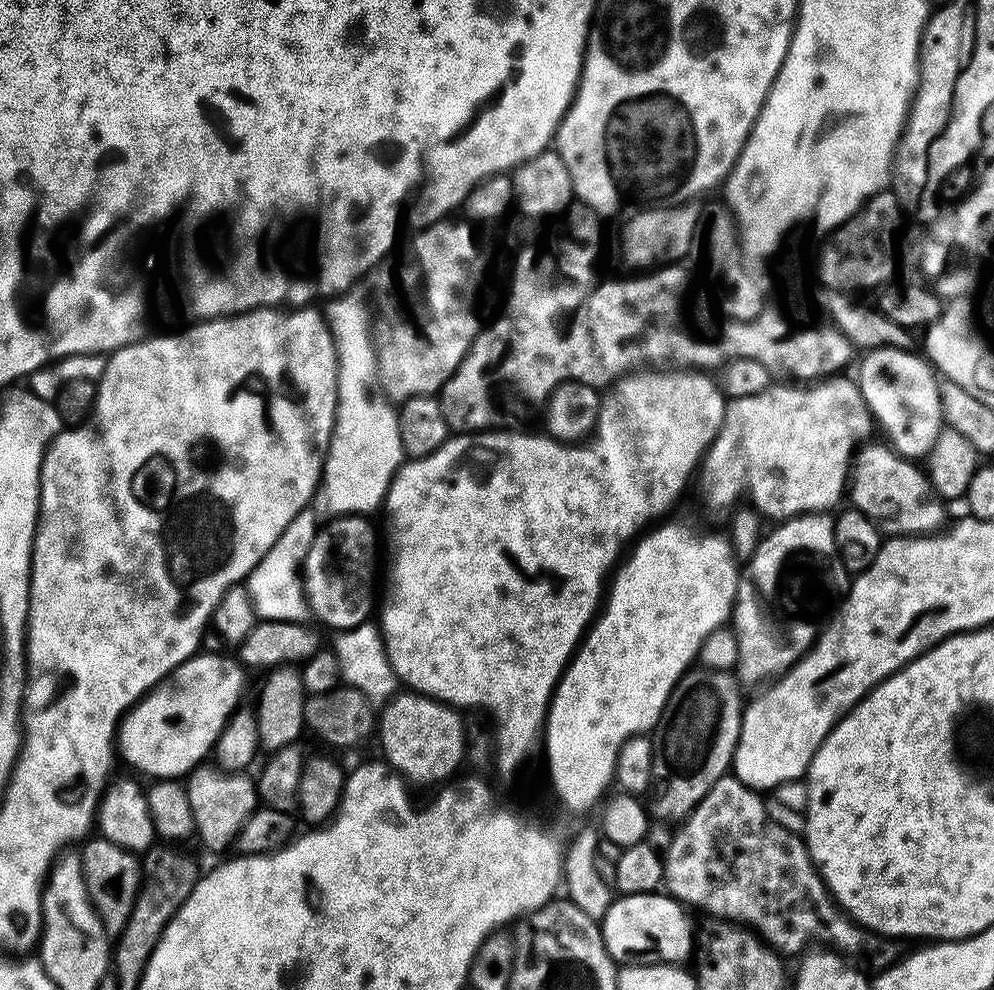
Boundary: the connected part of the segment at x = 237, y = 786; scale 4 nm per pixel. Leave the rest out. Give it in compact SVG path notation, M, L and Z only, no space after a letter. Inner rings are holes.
M219 767L196 768L192 777L186 780L188 801L192 811L192 823L195 835L212 852L220 852L223 848L231 849L240 827L250 818L250 814L258 807L258 788L252 780L239 771L225 771Z

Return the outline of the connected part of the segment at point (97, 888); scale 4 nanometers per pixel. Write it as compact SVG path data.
M103 838L95 839L89 839L83 845L84 852L79 853L80 864L84 868L88 897L92 899L92 905L102 922L104 931L109 937L116 938L119 937L120 931L126 926L132 913L136 895L140 889L142 864L133 853L126 851L122 846Z

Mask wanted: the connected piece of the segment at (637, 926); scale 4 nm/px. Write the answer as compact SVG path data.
M655 891L617 895L606 910L603 919L599 921L606 950L617 965L632 966L637 963L636 932L644 936L648 928L652 928L652 932L656 932L656 928L664 928L664 932L668 932L668 940L672 940L672 948L664 948L664 962L679 965L687 956L689 959L694 948L693 933L692 936L688 933L689 913L684 911L682 915L676 916L676 912L672 912L672 916L668 916L668 904L673 897L667 894L658 895Z

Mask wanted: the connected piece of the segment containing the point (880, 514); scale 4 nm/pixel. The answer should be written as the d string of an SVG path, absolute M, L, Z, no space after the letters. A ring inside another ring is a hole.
M887 443L860 445L850 465L847 495L852 495L851 507L872 521L881 533L893 536L922 536L943 529L945 501L936 495L925 469L909 457L900 455Z

